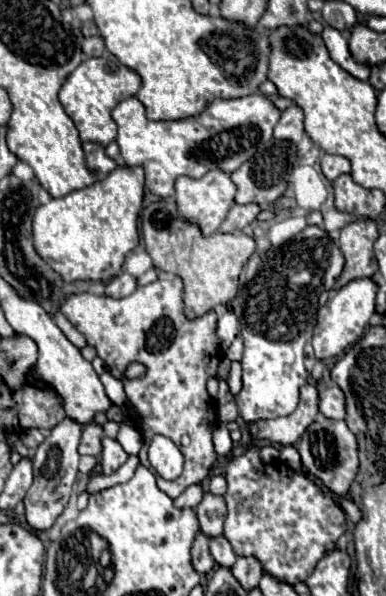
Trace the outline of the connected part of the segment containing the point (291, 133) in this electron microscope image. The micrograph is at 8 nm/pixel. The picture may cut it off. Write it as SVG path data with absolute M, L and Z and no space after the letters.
M289 106L285 112L281 112L281 120L275 126L275 138L299 142L305 136L303 128L303 110L299 106Z

